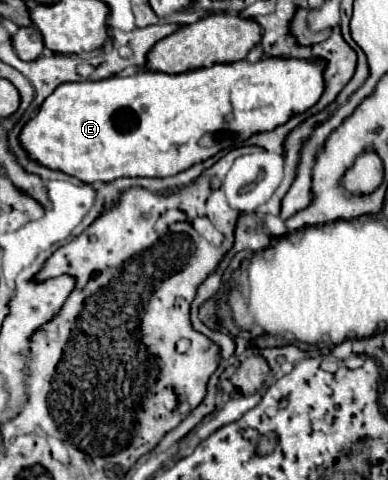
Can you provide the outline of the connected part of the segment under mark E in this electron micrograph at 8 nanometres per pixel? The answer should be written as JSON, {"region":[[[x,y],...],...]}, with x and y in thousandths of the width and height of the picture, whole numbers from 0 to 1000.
{"region":[[[668,123],[657,135],[637,131],[637,127],[611,127],[595,135],[549,135],[549,140],[523,140],[523,144],[503,144],[487,152],[466,152],[466,156],[430,156],[430,152],[389,152],[389,148],[363,148],[353,156],[332,156],[332,160],[281,160],[281,165],[260,165],[260,169],[209,169],[209,173],[162,173],[152,177],[101,223],[101,235],[85,240],[54,269],[49,277],[49,298],[54,306],[70,315],[80,335],[95,335],[126,352],[142,356],[162,356],[183,369],[198,369],[214,381],[281,381],[296,377],[307,369],[436,369],[451,365],[513,335],[539,331],[544,323],[606,306],[631,302],[631,290],[652,277],[668,273],[698,273],[704,265],[735,256],[735,248],[745,248],[760,235],[781,235],[796,223],[807,223],[817,215],[817,206],[827,202],[832,190],[832,165],[827,165],[827,140],[838,140],[838,131],[817,127],[817,131],[796,131],[796,127],[776,127],[776,123]]]}

